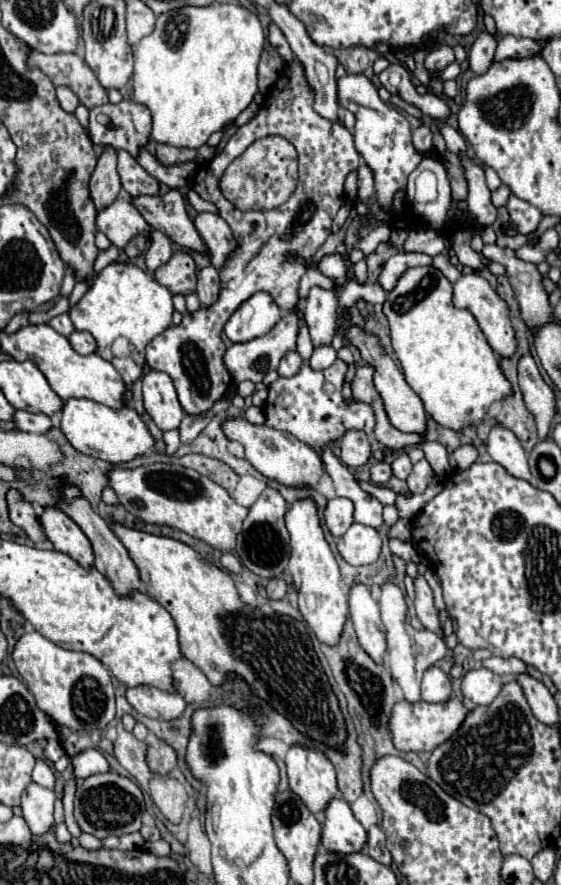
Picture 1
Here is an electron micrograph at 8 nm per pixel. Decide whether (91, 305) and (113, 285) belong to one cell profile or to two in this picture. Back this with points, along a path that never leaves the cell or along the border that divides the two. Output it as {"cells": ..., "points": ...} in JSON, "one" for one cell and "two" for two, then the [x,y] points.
{"cells":"one","points":[[102,300]]}

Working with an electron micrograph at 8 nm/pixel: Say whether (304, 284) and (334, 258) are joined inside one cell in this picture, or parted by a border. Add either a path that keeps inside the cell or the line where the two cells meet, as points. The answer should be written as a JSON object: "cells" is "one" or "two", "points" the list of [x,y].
{"cells":"two","points":[[313,268],[319,270],[320,274],[324,275],[324,278],[329,278],[332,281],[333,290]]}

